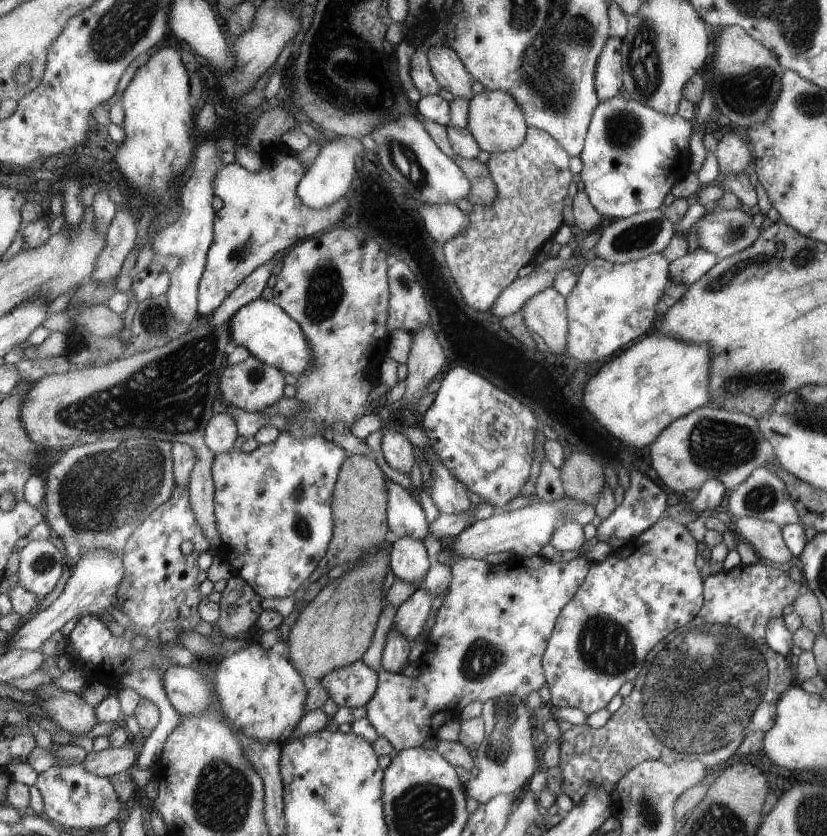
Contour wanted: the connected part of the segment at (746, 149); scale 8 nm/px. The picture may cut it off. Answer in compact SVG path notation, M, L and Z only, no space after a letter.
M729 132L718 140L713 150L718 166L715 182L721 183L729 174L741 173L751 161L751 147L745 135Z

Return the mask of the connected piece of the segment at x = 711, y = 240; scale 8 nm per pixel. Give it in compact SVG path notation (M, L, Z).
M713 207L706 210L691 227L691 231L695 231L696 239L698 240L698 247L713 253L718 260L726 256L735 254L743 250L747 245L753 244L759 234L760 228L753 227L751 223L751 215L743 213L739 208L737 209L718 209Z

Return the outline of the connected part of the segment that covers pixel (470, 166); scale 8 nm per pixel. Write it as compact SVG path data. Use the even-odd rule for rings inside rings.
M453 155L451 159L463 171L468 180L469 190L466 199L472 205L488 206L492 204L496 197L496 188L486 164L459 155Z

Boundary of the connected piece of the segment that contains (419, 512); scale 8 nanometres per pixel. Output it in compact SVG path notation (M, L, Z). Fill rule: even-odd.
M393 481L388 482L388 510L387 517L389 523L389 530L392 539L398 539L404 536L410 536L422 542L428 532L428 523L423 515L423 509L419 503L414 502L407 494L406 490Z

